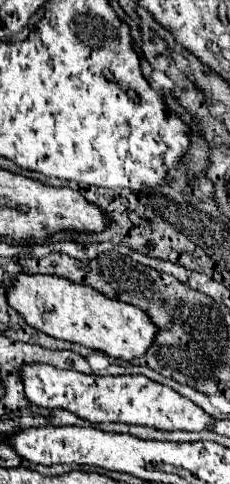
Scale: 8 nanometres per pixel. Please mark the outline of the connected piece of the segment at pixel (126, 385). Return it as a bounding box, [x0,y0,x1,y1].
[19,365,213,431]

